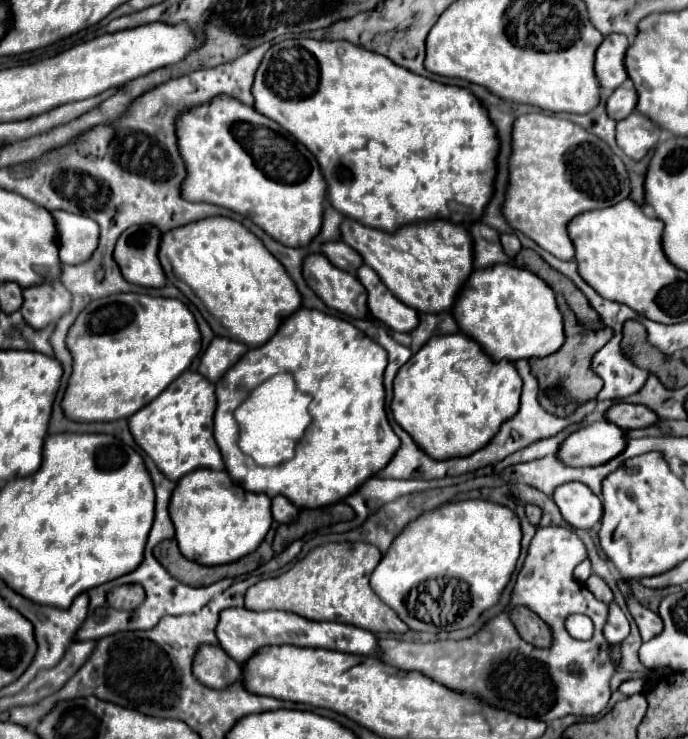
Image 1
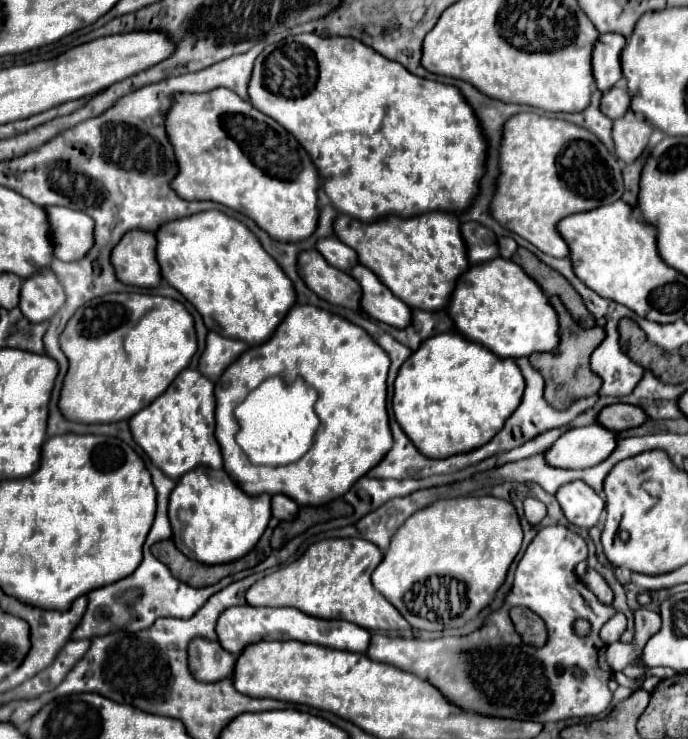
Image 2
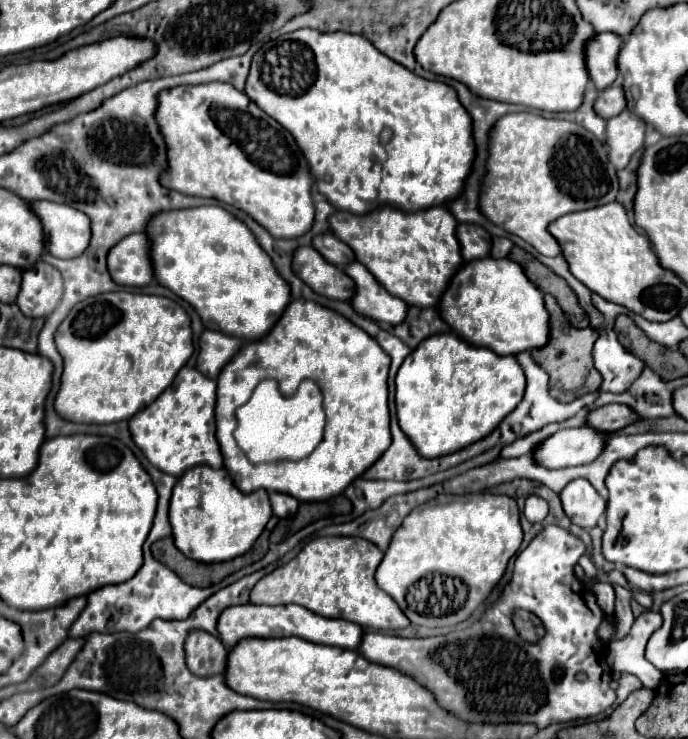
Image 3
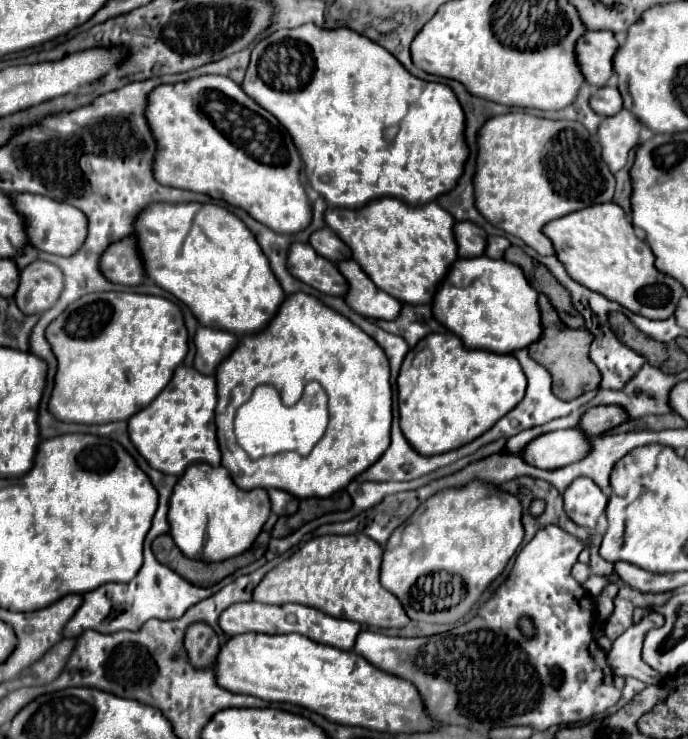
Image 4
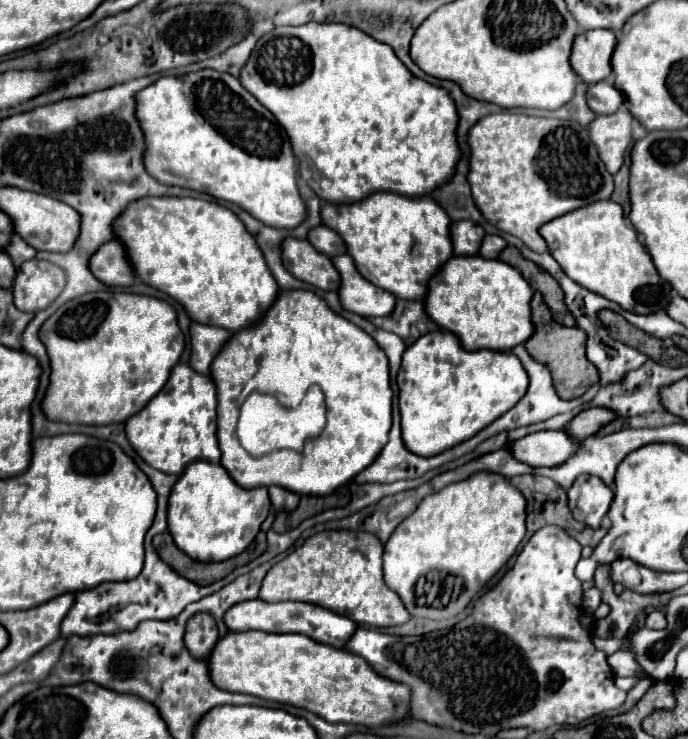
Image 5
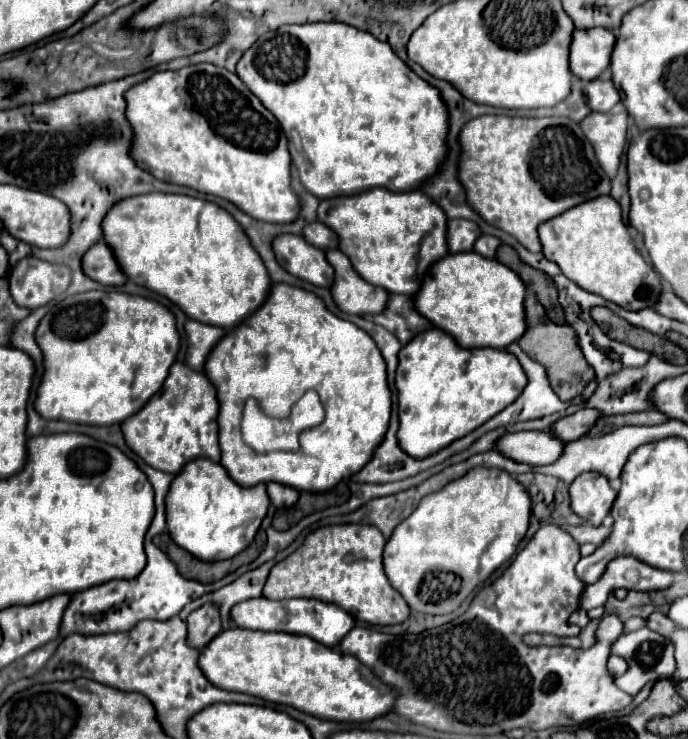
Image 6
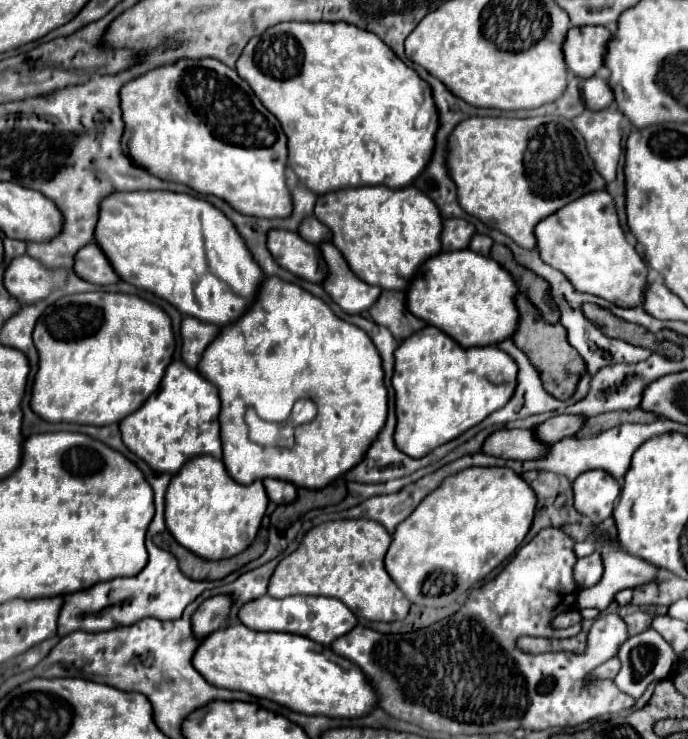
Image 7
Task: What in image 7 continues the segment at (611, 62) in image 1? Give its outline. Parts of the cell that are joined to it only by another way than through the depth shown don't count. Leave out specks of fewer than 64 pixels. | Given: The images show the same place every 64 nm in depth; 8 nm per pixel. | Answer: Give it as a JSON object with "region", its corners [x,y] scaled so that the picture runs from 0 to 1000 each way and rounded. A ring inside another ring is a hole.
{"region":[[[878,35],[828,38],[820,51],[820,84],[840,106],[858,106],[878,84],[878,68],[887,54]]]}

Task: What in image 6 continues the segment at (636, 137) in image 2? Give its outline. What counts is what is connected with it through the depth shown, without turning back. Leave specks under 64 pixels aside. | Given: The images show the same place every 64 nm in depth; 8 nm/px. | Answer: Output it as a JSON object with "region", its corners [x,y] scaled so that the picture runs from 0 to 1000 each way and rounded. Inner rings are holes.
{"region":[[[907,149],[895,154],[858,152],[843,165],[843,173],[849,176],[849,184],[860,192],[872,227],[878,227],[884,241],[895,238],[901,211],[910,195],[910,168],[913,168],[913,154]]]}

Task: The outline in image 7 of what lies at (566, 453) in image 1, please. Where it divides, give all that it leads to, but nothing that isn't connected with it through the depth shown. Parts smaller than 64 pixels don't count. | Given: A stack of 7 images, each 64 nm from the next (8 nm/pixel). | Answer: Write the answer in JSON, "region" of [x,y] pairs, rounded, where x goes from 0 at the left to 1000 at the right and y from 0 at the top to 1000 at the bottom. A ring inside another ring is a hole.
{"region":[[[738,579],[715,585],[701,601],[701,612],[747,622],[788,620],[794,617],[794,606],[797,606],[794,601],[785,601],[785,595],[776,593],[773,582],[738,582]]]}

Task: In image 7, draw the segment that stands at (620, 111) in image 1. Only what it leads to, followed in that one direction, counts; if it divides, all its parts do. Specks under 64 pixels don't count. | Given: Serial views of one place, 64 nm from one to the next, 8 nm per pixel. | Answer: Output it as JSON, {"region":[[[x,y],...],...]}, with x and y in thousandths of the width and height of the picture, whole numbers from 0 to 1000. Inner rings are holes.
{"region":[[[860,103],[846,108],[846,135],[855,149],[878,149],[892,138],[892,130],[881,108]]]}

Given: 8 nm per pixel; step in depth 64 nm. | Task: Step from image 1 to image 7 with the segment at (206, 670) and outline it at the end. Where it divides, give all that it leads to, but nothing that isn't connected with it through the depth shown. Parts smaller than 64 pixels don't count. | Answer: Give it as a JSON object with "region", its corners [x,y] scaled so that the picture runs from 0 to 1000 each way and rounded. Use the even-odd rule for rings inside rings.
{"region":[[[320,804],[320,806],[308,806],[302,812],[297,812],[291,817],[291,823],[285,825],[285,831],[279,834],[279,850],[285,853],[282,858],[294,866],[302,858],[314,855],[331,836],[334,831],[334,820],[337,820],[337,806],[334,804]]]}

